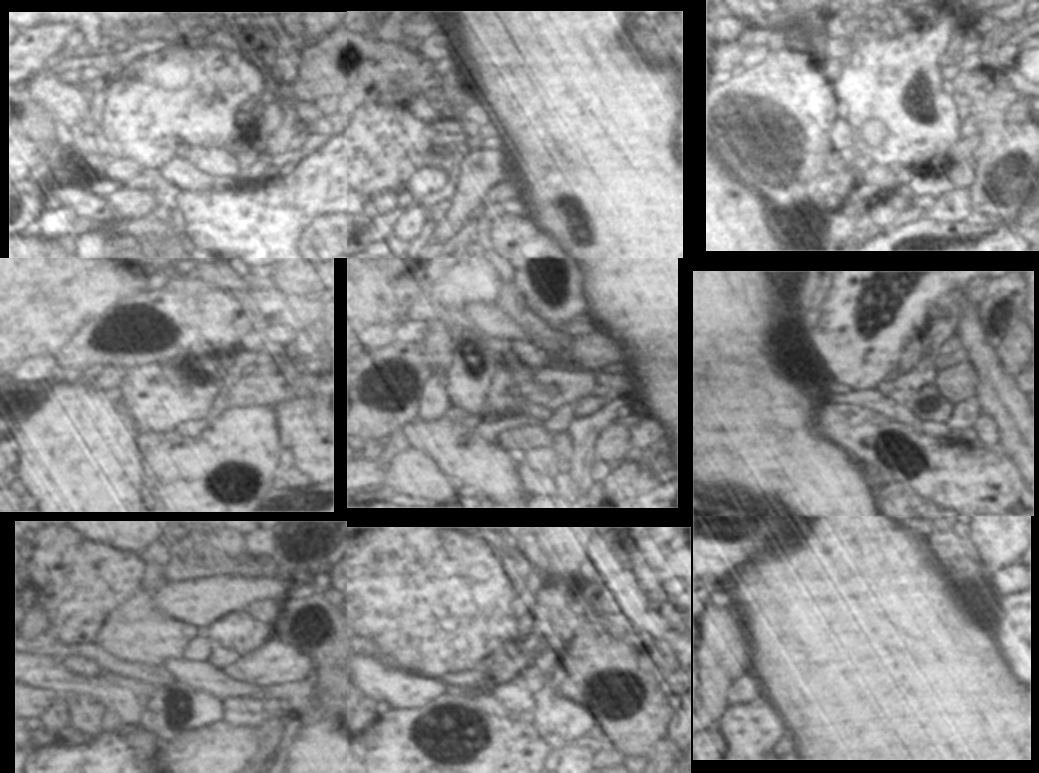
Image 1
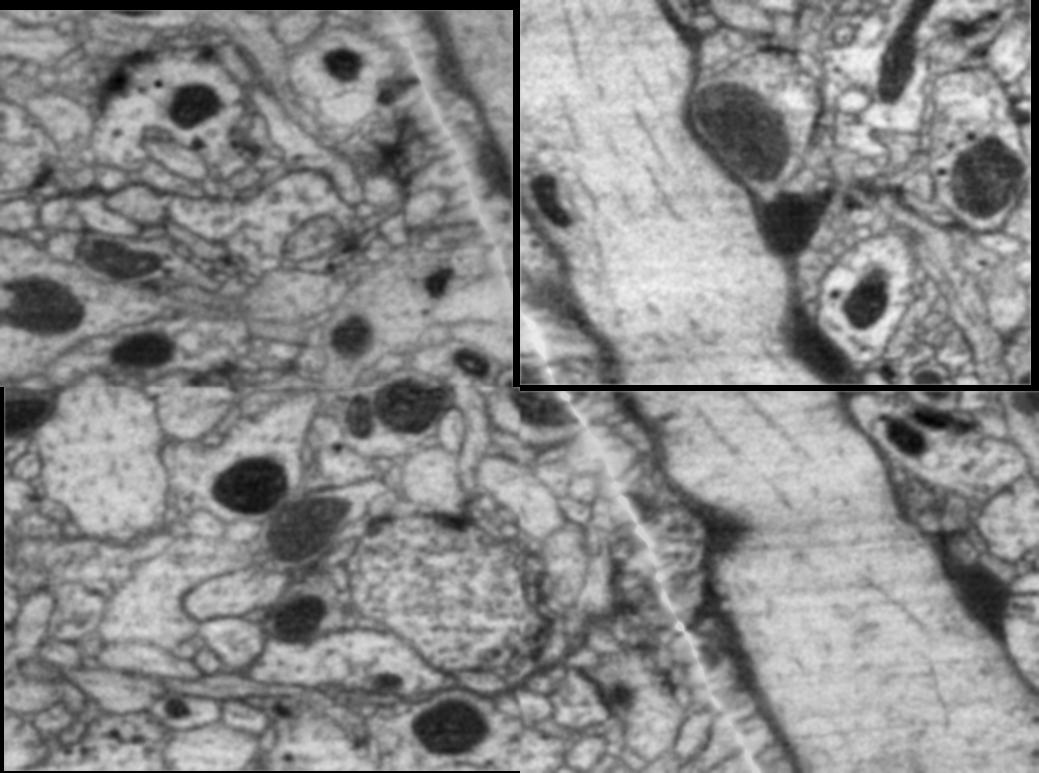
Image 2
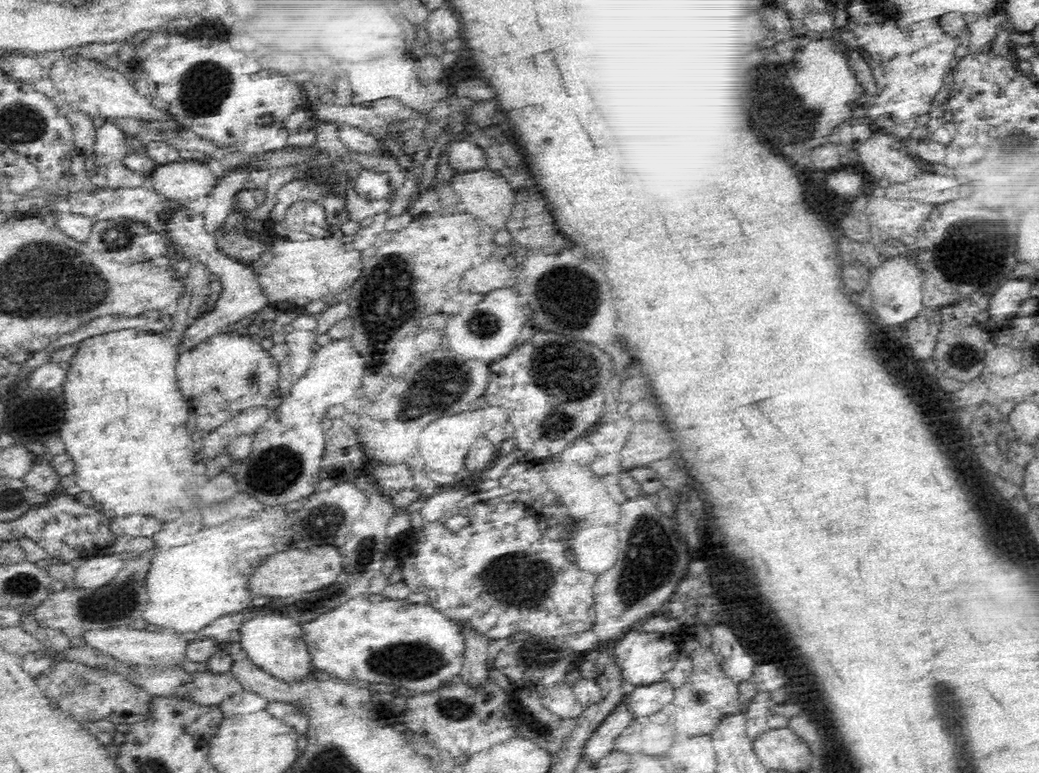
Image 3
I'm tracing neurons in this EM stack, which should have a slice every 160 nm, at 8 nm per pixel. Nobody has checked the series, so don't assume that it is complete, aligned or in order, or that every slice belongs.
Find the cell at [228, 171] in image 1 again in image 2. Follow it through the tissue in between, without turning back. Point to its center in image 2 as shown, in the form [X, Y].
[181, 161]

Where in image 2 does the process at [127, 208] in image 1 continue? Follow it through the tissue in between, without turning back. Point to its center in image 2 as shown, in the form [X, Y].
[146, 206]

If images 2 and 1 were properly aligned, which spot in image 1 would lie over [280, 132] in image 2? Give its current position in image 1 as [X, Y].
[294, 128]

